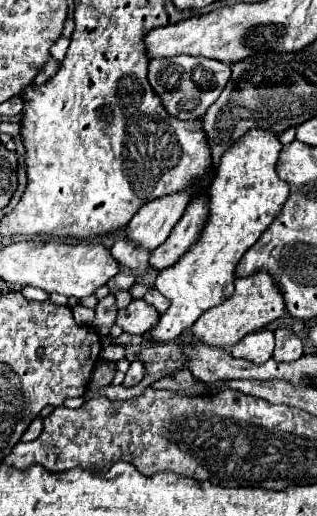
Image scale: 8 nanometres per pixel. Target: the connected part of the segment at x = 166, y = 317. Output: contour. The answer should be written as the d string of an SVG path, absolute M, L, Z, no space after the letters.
M250 129L220 157L216 177L208 189L210 219L202 237L174 267L162 269L156 277L156 289L168 297L170 307L148 333L154 343L168 343L176 339L190 329L200 315L224 303L234 293L234 267L258 241L262 231L272 223L288 199L288 185L276 175L280 149L282 143L272 131Z

